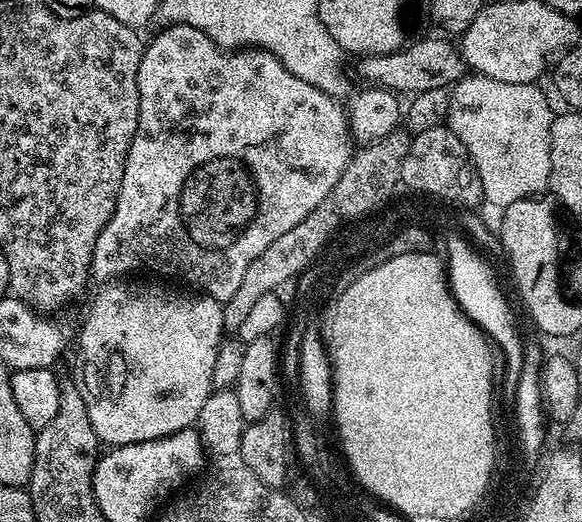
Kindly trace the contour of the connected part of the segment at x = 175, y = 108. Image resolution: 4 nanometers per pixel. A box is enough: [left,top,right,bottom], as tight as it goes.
[91,23,355,301]

